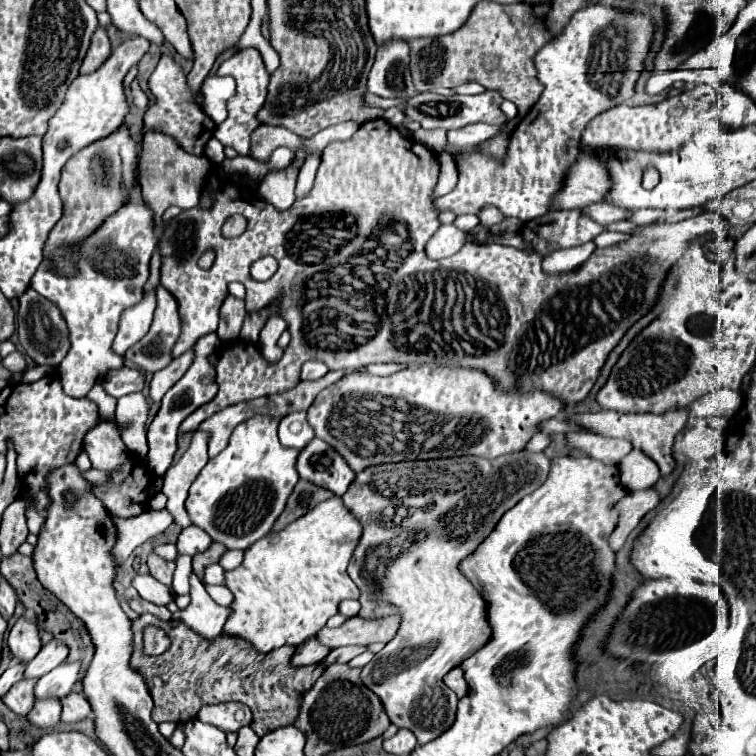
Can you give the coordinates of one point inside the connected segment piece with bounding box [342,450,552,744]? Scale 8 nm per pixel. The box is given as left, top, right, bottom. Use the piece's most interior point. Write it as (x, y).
(406, 562)

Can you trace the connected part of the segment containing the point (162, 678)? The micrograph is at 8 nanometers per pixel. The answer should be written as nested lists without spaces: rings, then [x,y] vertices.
[[[142,614],[132,620],[134,640],[140,642],[142,628],[154,624],[166,630],[170,638],[170,648],[158,656],[144,656],[138,646],[132,652],[130,666],[146,678],[150,696],[154,700],[152,720],[154,722],[188,722],[194,720],[198,710],[208,704],[224,702],[242,702],[252,710],[252,730],[258,736],[272,732],[276,728],[288,726],[298,716],[298,702],[306,690],[312,688],[316,678],[324,672],[324,664],[294,668],[290,658],[294,654],[294,646],[282,646],[280,650],[272,650],[272,654],[256,652],[250,642],[234,636],[218,636],[214,642],[200,638],[194,630],[190,630],[180,620],[164,622],[152,614]]]

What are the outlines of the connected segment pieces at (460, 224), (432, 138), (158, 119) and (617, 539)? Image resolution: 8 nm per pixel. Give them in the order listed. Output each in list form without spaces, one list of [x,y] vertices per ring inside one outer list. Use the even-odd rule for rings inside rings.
[[[466,214],[466,216],[456,216],[454,226],[456,226],[456,228],[460,228],[462,232],[468,232],[468,230],[472,230],[472,228],[474,228],[478,222],[480,222],[480,220],[478,220],[478,216]]]
[[[420,128],[414,132],[414,138],[434,152],[438,152],[438,150],[442,150],[442,146],[446,146],[446,132],[444,130],[430,130],[428,132],[428,130]]]
[[[162,54],[154,74],[150,76],[148,80],[148,86],[152,90],[152,94],[156,96],[156,104],[152,104],[148,110],[146,110],[146,116],[144,116],[144,130],[148,128],[160,128],[164,130],[166,134],[174,136],[180,146],[190,152],[190,154],[196,154],[200,156],[204,152],[204,146],[208,144],[208,140],[212,138],[214,134],[214,128],[216,124],[204,114],[204,110],[194,102],[196,94],[192,94],[186,86],[186,74],[182,72],[180,64],[172,60],[172,56],[168,54]]]
[[[630,490],[624,494],[620,502],[616,502],[616,510],[620,514],[620,522],[616,524],[616,530],[608,536],[608,544],[612,550],[618,550],[626,536],[638,526],[640,518],[652,510],[660,502],[658,494],[654,490]]]

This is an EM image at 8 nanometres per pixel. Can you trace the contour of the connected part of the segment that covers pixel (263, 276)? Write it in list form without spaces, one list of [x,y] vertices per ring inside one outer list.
[[[266,256],[258,259],[250,267],[252,278],[258,281],[266,281],[271,278],[277,271],[278,263],[272,256]]]

